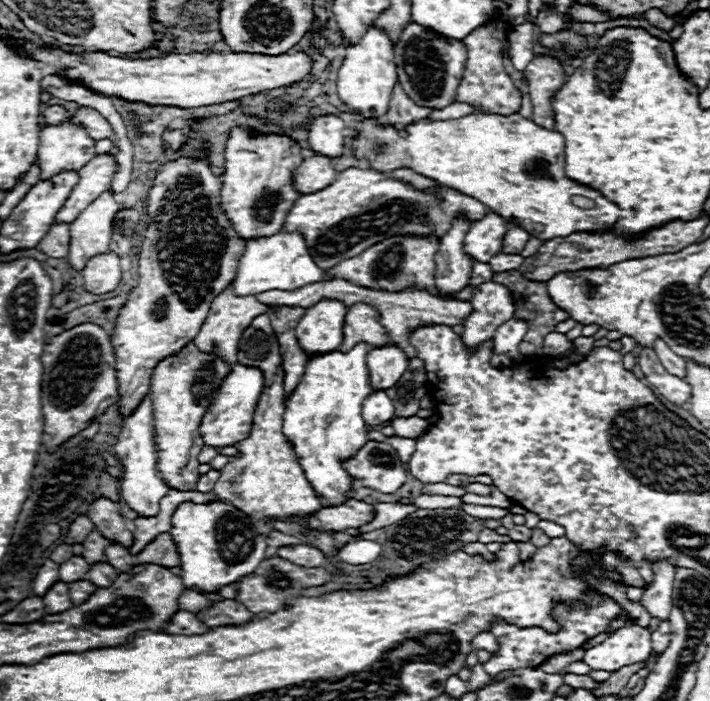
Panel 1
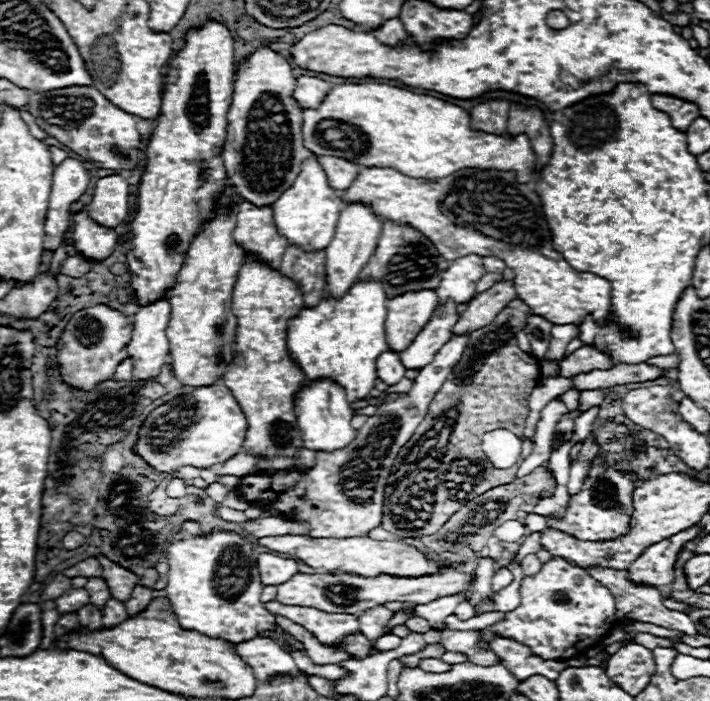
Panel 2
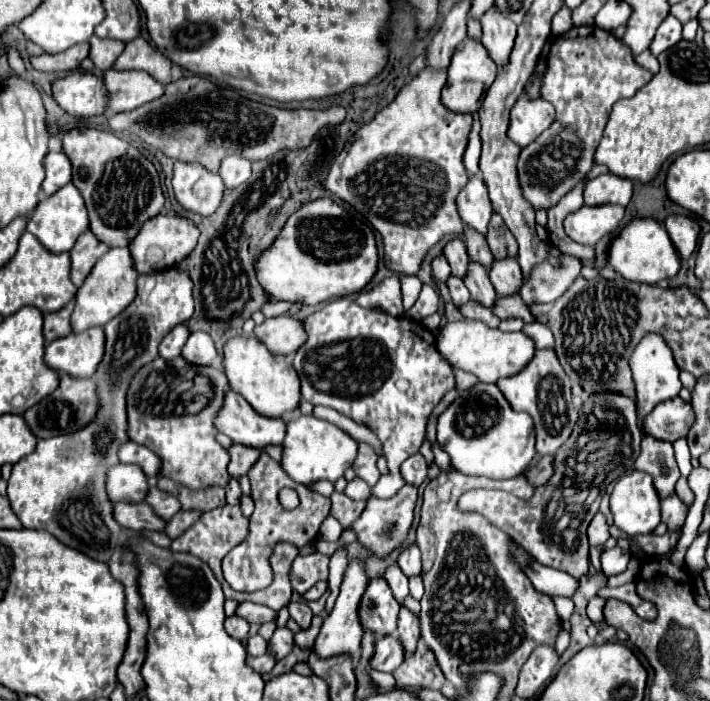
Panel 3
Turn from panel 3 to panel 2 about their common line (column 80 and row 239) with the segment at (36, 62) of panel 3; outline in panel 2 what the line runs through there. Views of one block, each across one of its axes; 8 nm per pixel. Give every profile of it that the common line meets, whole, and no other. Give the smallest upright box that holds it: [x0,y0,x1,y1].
[44,158,88,250]

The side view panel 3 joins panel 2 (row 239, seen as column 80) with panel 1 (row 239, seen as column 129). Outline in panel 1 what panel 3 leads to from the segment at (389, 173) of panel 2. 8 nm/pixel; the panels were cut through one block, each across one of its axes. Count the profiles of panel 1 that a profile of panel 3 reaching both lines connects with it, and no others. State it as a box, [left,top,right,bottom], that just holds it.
[286,168,492,270]

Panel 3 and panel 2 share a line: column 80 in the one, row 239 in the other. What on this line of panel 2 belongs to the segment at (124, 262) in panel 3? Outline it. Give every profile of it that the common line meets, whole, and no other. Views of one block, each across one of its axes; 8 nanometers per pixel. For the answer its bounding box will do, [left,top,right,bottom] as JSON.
[274,156,342,252]

